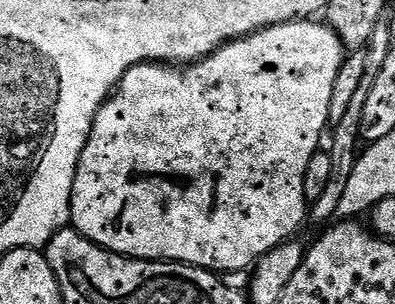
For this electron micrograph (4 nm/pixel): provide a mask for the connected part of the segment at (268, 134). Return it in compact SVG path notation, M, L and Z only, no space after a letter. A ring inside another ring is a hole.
M301 20L259 30L256 34L239 38L237 42L227 42L209 58L179 68L159 62L132 66L116 85L112 97L102 104L94 116L94 124L90 128L86 148L82 148L72 185L71 225L102 248L125 254L128 258L146 258L150 262L185 262L188 266L200 266L203 270L213 272L255 267L274 248L295 239L304 218L306 222L309 217L310 204L304 198L306 167L321 149L320 137L324 129L325 134L329 129L330 95L334 92L334 80L345 57L346 48L331 26L320 20Z

